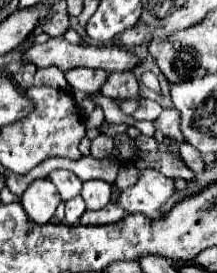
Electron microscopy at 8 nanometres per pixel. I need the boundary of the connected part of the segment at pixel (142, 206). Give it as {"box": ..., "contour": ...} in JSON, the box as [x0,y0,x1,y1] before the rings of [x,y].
{"box":[117,169,175,219],"contour":[[[155,169],[139,171],[139,179],[133,187],[125,189],[117,197],[117,205],[125,209],[127,215],[143,213],[149,219],[163,217],[163,205],[175,193],[175,181],[161,175]]]}

